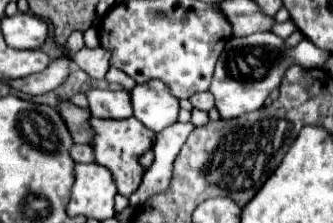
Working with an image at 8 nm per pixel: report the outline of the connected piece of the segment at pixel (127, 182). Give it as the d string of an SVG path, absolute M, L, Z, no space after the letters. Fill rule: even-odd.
M90 118L88 120L94 134L92 134L92 150L94 150L94 160L102 166L106 166L112 172L112 178L116 182L116 188L120 194L126 198L140 186L144 170L138 164L138 158L150 150L156 142L156 134L148 130L142 122L136 118L126 118L126 120L104 120L104 118Z

